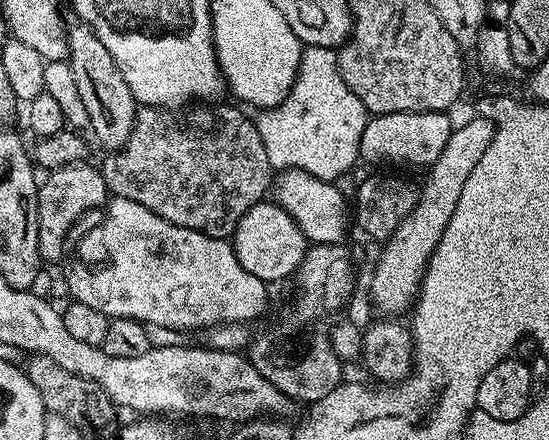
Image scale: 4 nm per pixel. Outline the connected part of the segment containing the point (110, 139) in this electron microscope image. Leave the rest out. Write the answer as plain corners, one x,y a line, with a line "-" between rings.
78,21
68,22
67,40
69,41
67,53
71,68
73,69
73,77
77,81
77,90
79,96
81,96
81,101
85,105
85,109
89,109
90,134
95,134
95,139
104,147
104,152
120,151
127,144
129,137
133,133
135,112
137,110
133,93
129,93
129,85
125,85
125,77
121,77
121,73
117,69
117,61
113,61
113,57
109,57
105,45
101,45
101,41
97,41
93,29
89,29
87,23
80,23

